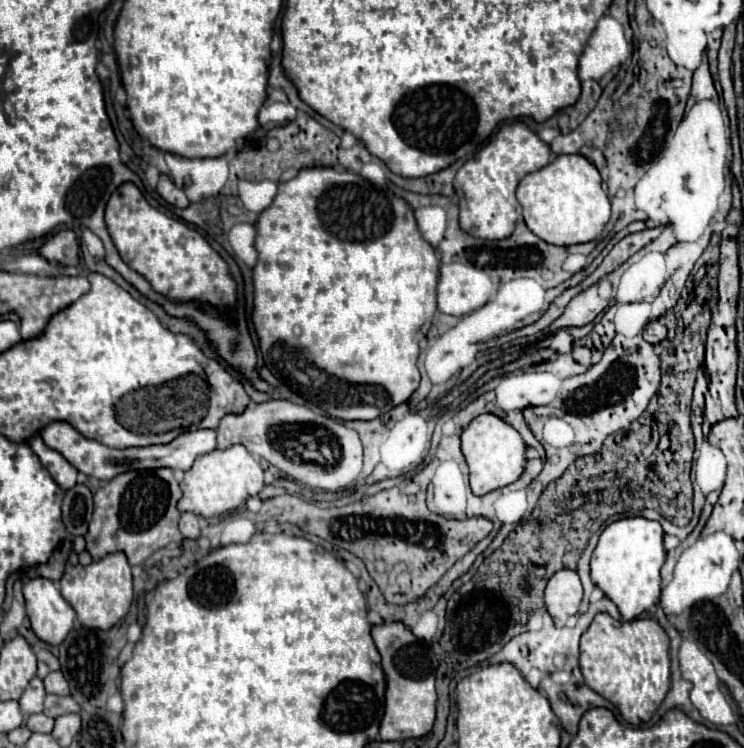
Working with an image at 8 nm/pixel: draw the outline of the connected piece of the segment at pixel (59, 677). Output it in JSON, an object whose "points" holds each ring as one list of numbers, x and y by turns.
{"points":[[51,672,43,682,45,682,45,690,49,694,59,694,59,696,69,694,69,684,61,672]]}

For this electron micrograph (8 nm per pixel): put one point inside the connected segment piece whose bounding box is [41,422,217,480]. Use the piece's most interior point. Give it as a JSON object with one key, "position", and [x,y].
{"position":[90,457]}

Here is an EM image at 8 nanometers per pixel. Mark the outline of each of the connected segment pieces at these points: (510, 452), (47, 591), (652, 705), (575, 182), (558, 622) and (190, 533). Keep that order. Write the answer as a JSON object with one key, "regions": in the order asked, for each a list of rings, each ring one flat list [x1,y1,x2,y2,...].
{"regions":[[[481,414,473,418,471,424,461,434,461,448,469,466,471,490,477,496,483,496,497,488,513,484,525,470,527,446,523,438,519,436,519,432,515,432,515,428,511,428,511,424,507,424,503,418,495,414]],[[33,578,23,586,27,616,33,632,43,642,57,646,71,632,75,610,63,600,59,588,47,578]],[[599,614,581,636,581,674,585,684,615,704,623,720,633,726,649,722,669,692,669,664,669,636,649,618,627,622]],[[581,154,557,156,545,168,527,174,517,188,527,228,555,246,573,246,595,240,609,220,609,198,601,188,599,170]],[[569,568,555,572,545,588,545,604,557,628,563,628,567,618,577,614,583,598,583,586,579,574]],[[183,512,179,520,179,530,185,538,199,538,199,516,191,512]]]}

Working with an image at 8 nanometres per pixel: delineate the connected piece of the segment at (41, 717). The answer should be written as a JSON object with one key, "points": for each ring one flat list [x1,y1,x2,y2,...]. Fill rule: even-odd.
{"points":[[31,714,27,718,27,728,31,732,51,732,53,730,53,718,45,716,45,714]]}

